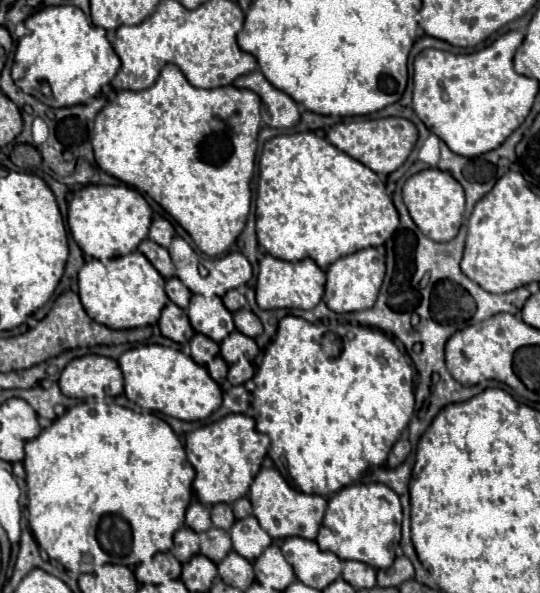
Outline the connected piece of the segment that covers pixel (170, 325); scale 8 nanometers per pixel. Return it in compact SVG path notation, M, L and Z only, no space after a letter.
M172 302L162 310L158 326L160 326L162 336L166 336L178 344L186 344L194 336L194 330L190 326L186 312Z

